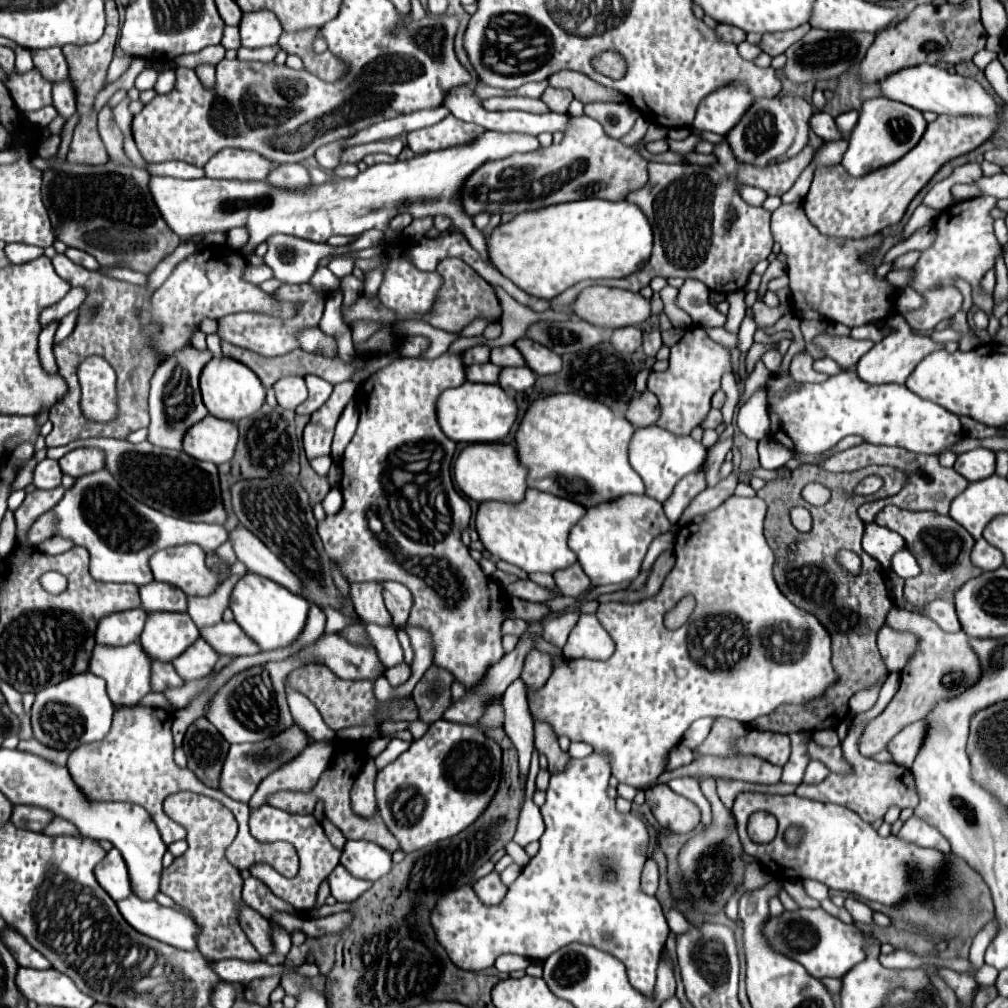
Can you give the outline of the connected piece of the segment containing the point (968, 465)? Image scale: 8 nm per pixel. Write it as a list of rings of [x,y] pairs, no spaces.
[[[975,448],[971,452],[959,454],[953,468],[969,482],[983,480],[995,474],[995,454],[993,450],[987,450],[987,448]]]

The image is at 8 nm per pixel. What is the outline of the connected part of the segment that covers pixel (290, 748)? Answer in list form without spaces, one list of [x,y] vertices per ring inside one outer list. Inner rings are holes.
[[[293,724],[289,730],[281,732],[279,736],[275,736],[271,740],[265,740],[261,744],[233,744],[227,758],[225,758],[225,764],[223,764],[223,772],[221,772],[221,778],[219,778],[219,788],[227,796],[231,796],[233,800],[249,802],[249,798],[257,790],[259,782],[263,780],[263,772],[271,772],[271,770],[283,766],[293,756],[297,756],[305,746],[307,746],[307,736],[297,724]]]

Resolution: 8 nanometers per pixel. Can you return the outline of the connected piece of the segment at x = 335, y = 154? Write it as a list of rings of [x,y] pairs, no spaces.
[[[343,140],[325,144],[325,146],[321,146],[321,148],[315,152],[315,158],[317,158],[317,162],[319,162],[319,166],[321,166],[323,170],[333,170],[333,168],[339,164],[339,154],[343,152],[341,142],[343,142]]]

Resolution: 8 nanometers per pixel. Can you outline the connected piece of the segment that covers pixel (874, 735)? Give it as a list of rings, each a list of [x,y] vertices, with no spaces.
[[[897,606],[891,608],[887,616],[887,624],[889,626],[909,626],[909,630],[917,634],[919,640],[923,640],[923,656],[913,656],[907,662],[907,666],[901,670],[901,686],[897,694],[893,696],[889,706],[879,714],[879,718],[875,718],[867,726],[861,738],[861,744],[859,744],[861,754],[867,758],[875,756],[881,750],[887,750],[887,744],[901,732],[901,728],[909,726],[909,722],[913,720],[925,718],[939,700],[951,700],[963,694],[963,690],[969,690],[981,678],[979,656],[975,654],[975,650],[971,650],[969,636],[965,632],[947,634],[939,630],[939,626],[931,622],[931,618],[911,616],[911,612],[899,610]]]

